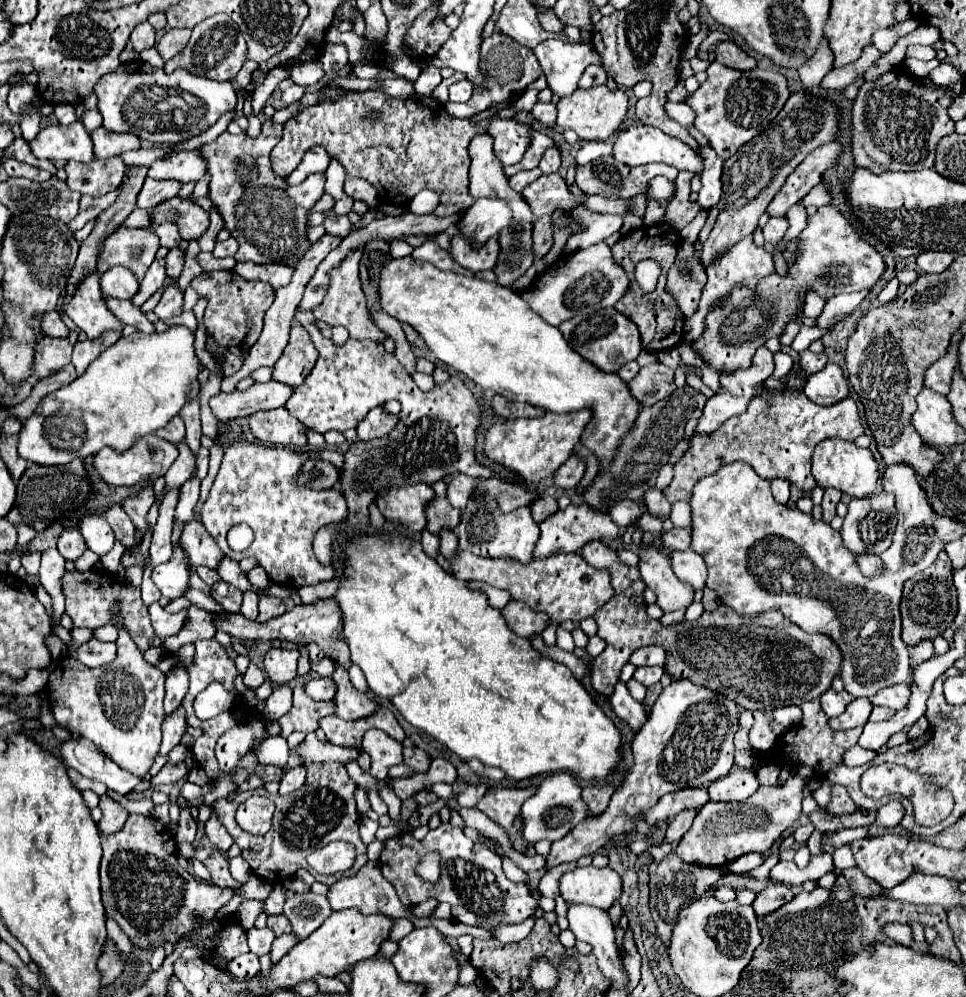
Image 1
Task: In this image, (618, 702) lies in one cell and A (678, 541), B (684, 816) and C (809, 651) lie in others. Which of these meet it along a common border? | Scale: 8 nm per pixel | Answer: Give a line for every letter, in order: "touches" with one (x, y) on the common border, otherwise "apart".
A: apart
B: apart
C: touches (613, 689)

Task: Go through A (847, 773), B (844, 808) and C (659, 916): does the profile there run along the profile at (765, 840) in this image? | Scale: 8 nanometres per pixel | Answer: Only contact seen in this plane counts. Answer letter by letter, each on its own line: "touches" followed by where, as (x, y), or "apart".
A: apart
B: apart
C: touches (695, 863)

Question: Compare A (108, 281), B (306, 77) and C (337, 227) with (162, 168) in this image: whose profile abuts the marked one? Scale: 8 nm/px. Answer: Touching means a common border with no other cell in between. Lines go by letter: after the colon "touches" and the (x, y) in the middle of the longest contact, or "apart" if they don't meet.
A: apart
B: apart
C: apart

